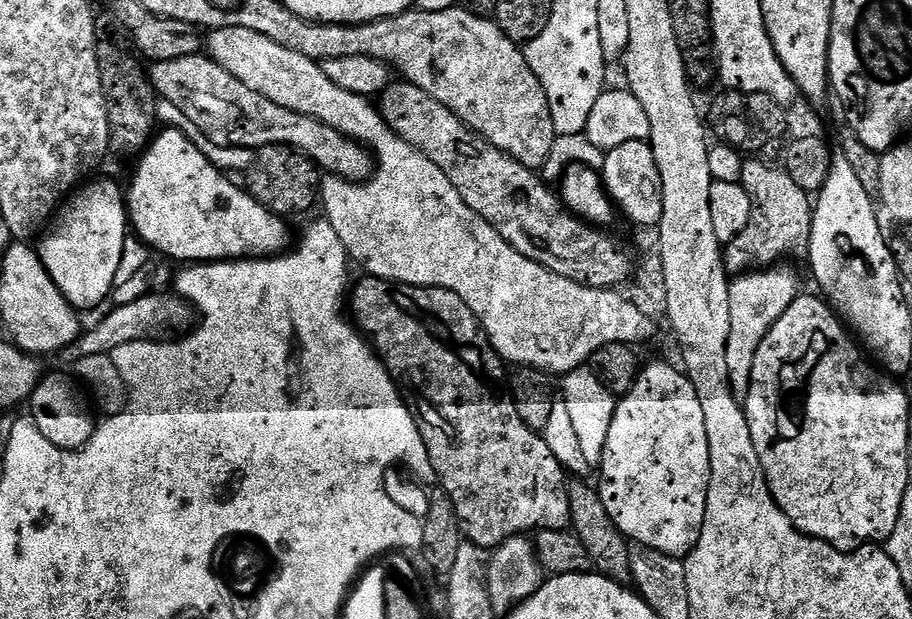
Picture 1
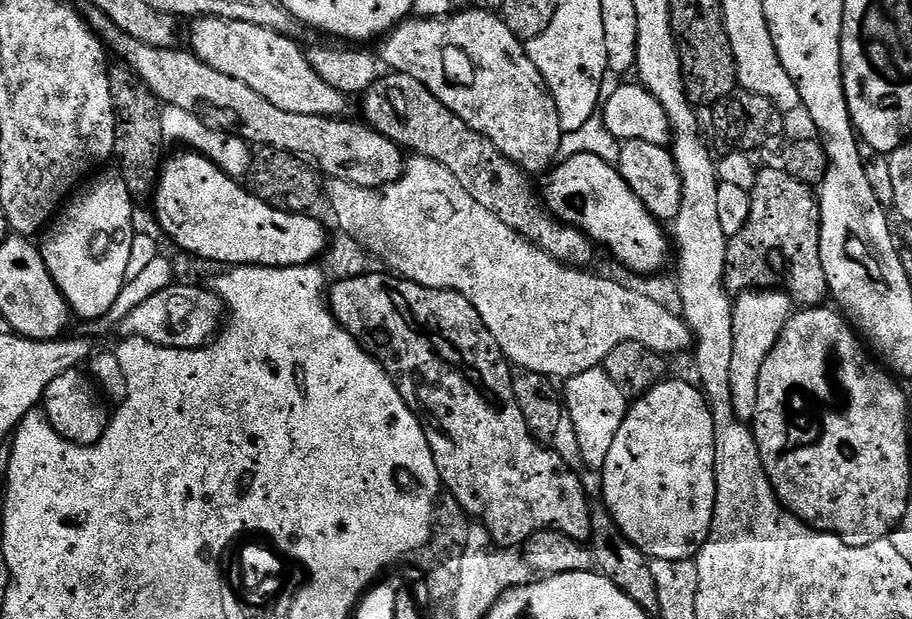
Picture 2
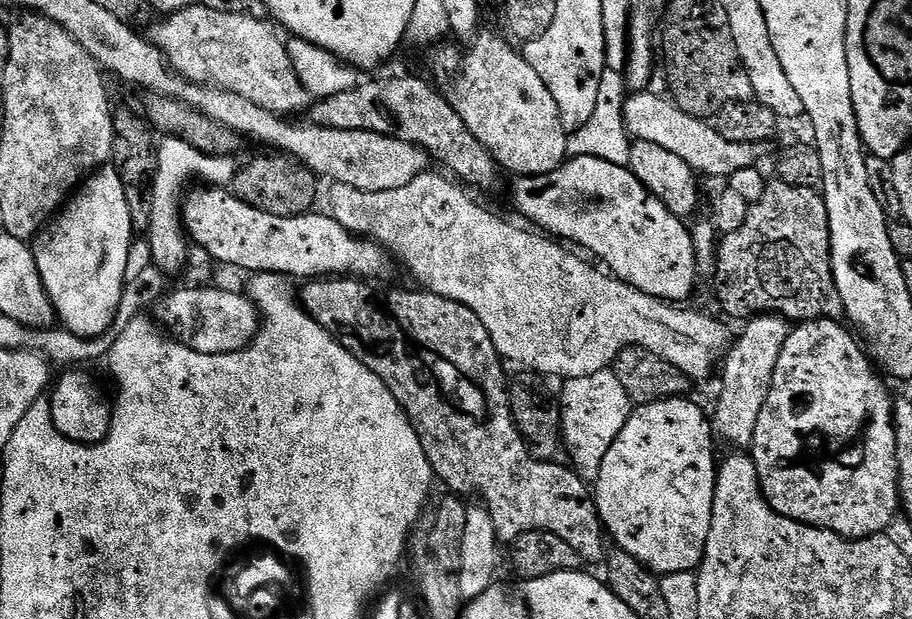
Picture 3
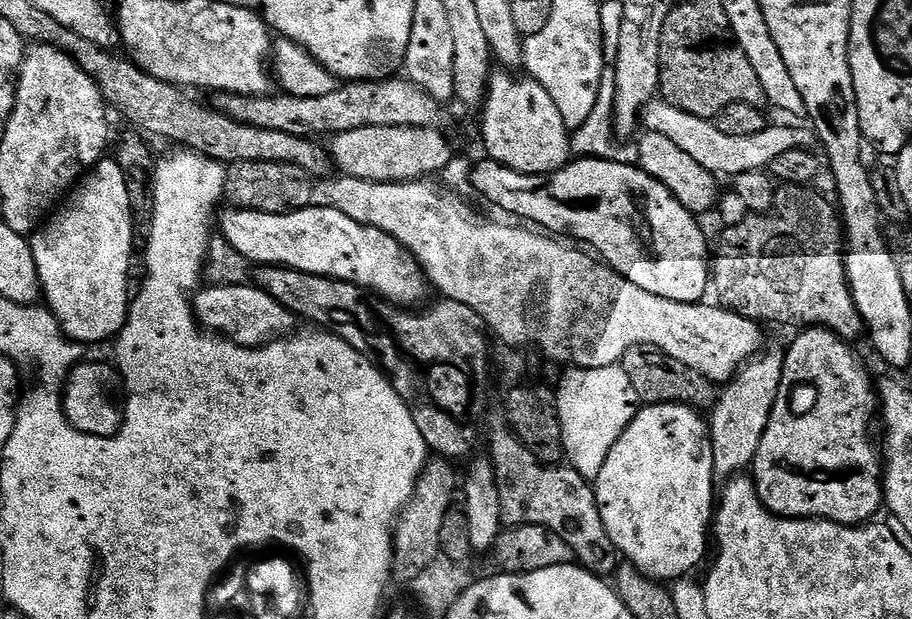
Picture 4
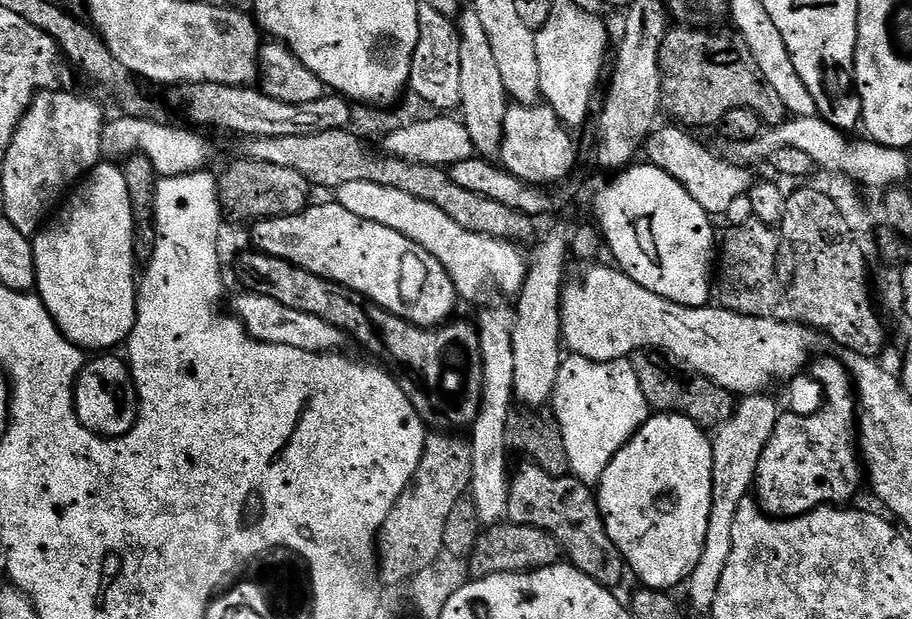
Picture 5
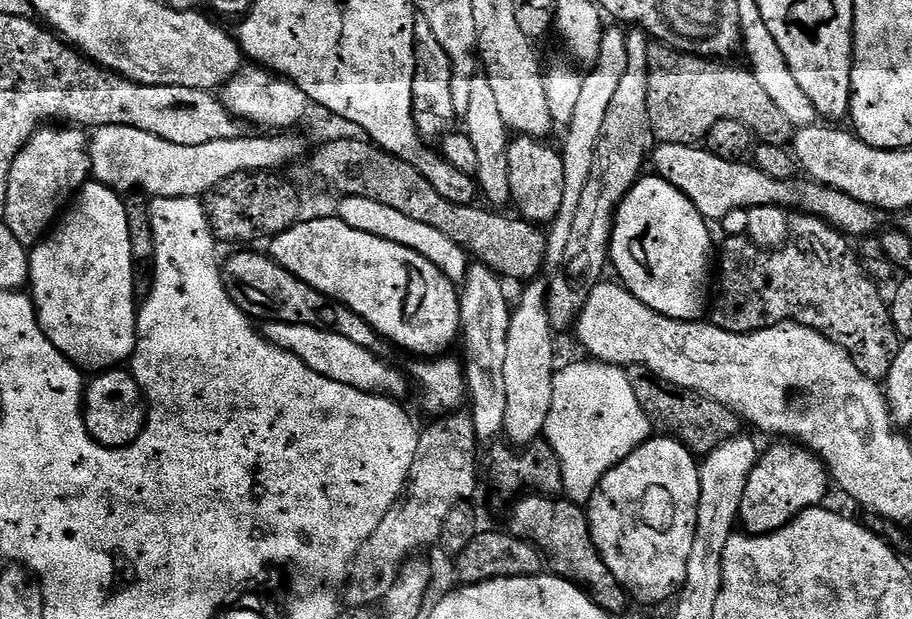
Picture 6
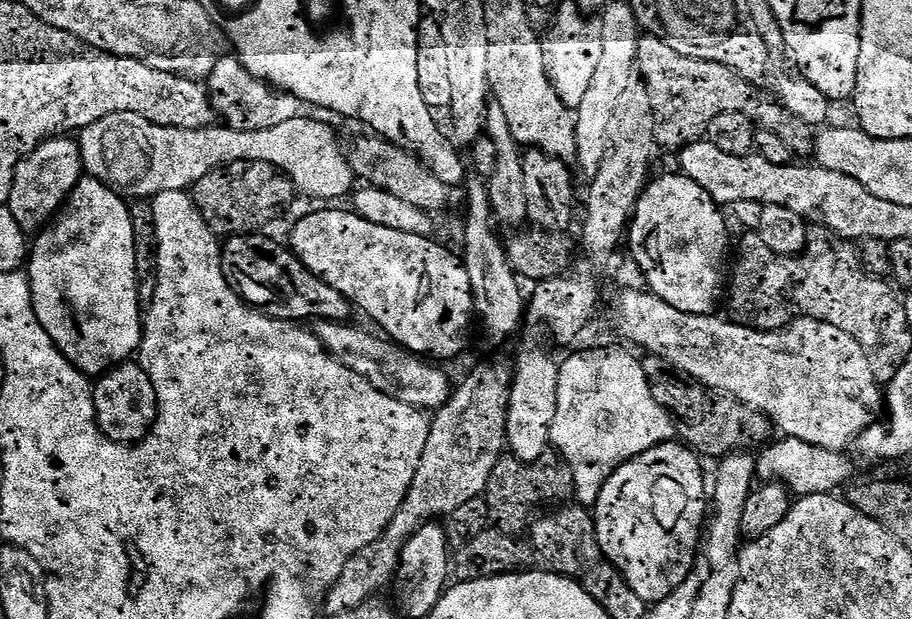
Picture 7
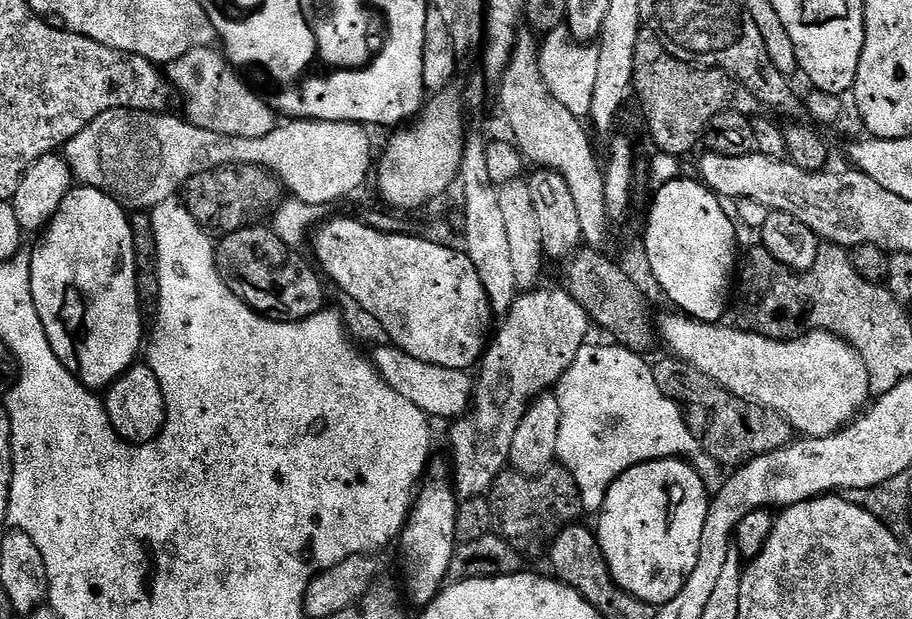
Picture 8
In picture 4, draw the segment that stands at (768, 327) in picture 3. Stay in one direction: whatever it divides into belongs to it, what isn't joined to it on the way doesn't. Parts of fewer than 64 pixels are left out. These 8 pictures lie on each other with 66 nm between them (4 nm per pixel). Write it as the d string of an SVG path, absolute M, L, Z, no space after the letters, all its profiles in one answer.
M779 351L764 355L759 355L741 367L731 383L725 387L729 388L721 394L720 401L712 412L710 435L717 481L742 471L747 464L749 467L755 461L768 420L778 403L776 395L782 389L784 360Z

